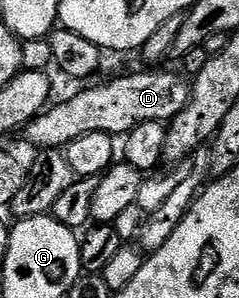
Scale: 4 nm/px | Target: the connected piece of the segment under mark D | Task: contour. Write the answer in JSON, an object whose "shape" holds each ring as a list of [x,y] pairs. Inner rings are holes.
{"shape":[[[161,69],[145,70],[149,71],[121,75],[110,83],[101,83],[98,87],[89,87],[71,96],[69,103],[50,106],[29,122],[27,134],[30,141],[37,149],[64,149],[71,141],[87,133],[124,137],[131,129],[135,129],[135,125],[143,125],[147,121],[168,124],[189,104],[190,84],[180,74],[177,76],[169,71],[157,71]]]}

